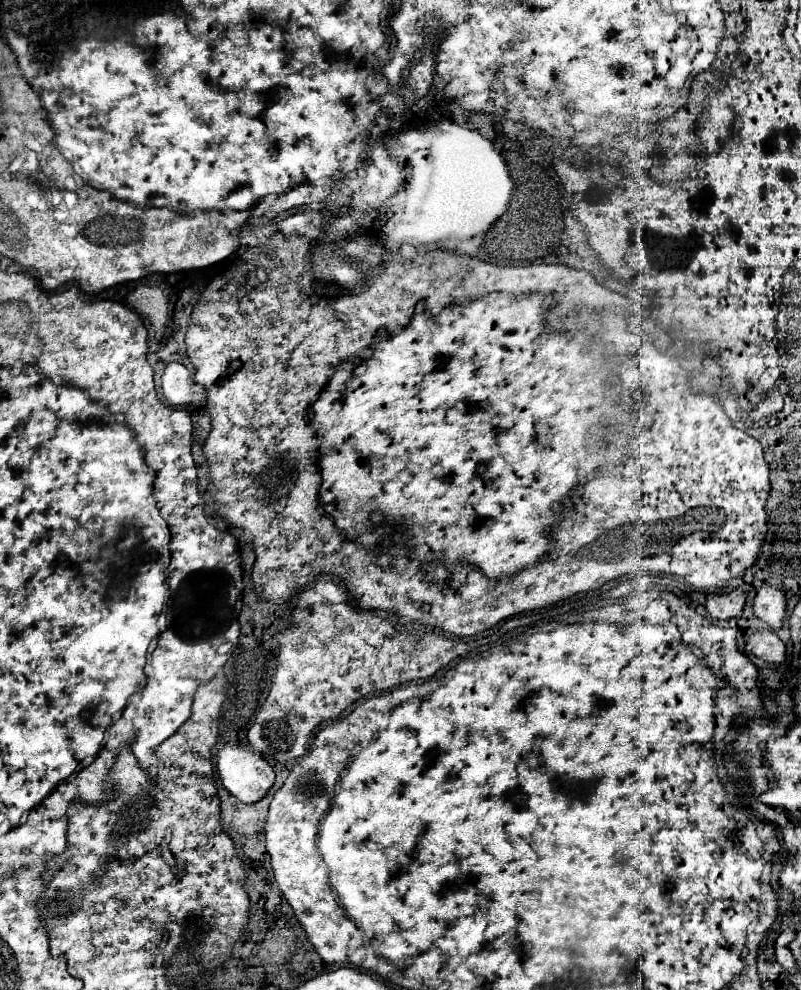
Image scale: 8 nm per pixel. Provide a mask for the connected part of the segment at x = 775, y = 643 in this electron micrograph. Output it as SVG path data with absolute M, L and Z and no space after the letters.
M765 628L749 636L745 652L771 664L781 664L785 660L785 644L779 640L775 630L765 630Z

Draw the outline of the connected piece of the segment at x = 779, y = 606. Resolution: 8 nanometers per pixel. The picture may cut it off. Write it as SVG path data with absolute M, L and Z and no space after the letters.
M763 584L753 600L753 612L757 618L767 622L771 628L781 628L783 616L785 616L785 594L775 588Z

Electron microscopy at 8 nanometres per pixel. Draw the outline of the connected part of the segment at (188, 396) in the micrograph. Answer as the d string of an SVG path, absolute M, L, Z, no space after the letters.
M169 364L161 378L161 390L171 406L185 406L197 400L197 384L193 382L191 370L183 364Z

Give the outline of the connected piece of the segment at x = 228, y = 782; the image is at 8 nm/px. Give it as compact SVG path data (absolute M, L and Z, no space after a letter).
M231 744L217 750L217 770L221 784L245 804L261 800L275 780L275 772L265 758Z

